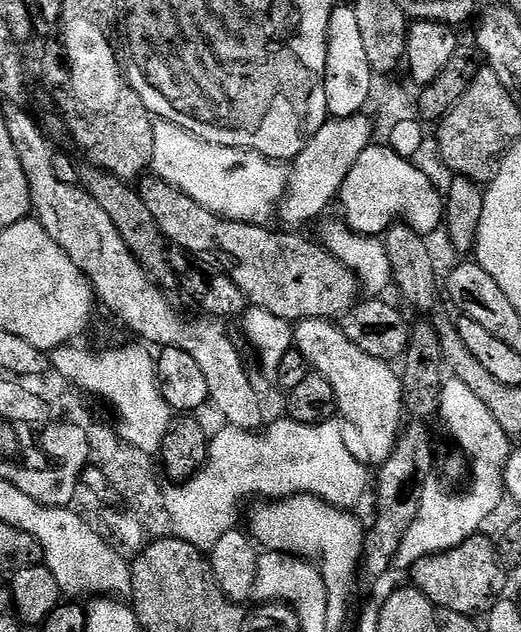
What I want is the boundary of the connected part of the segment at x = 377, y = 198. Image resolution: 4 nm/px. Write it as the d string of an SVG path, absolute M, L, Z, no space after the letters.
M384 143L368 145L366 151L358 155L358 163L350 167L350 175L346 175L346 183L342 183L338 205L344 208L343 224L364 237L379 238L397 223L406 224L421 235L429 235L445 224L445 198L409 158L398 155Z

